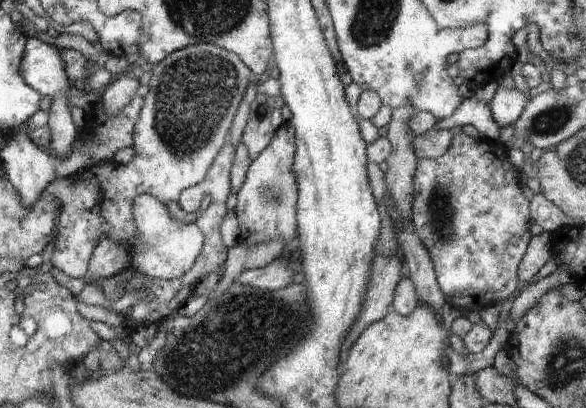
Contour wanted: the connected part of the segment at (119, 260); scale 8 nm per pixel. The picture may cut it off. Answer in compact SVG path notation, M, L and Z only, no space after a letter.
M102 237L88 260L84 283L90 279L110 278L125 270L130 264L130 254L124 245L116 245L110 237Z

